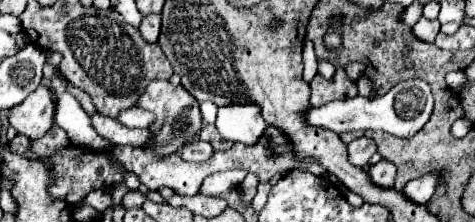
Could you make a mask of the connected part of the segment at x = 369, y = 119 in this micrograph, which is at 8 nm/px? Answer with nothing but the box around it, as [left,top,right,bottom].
[307,79,433,137]

